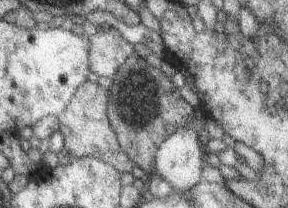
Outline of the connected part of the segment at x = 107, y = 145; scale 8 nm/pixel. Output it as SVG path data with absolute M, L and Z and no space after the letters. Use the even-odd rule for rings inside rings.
M86 80L75 89L65 109L61 113L57 113L56 116L58 120L57 131L63 137L62 149L57 152L57 164L65 165L65 163L69 163L73 159L79 159L79 157L93 157L111 165L115 171L130 174L133 179L139 179L145 183L148 174L133 165L129 161L129 157L125 153L121 153L121 149L119 149L115 133L113 133L106 117L107 101L108 91L97 83Z

